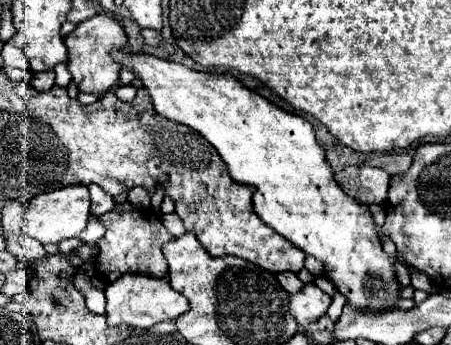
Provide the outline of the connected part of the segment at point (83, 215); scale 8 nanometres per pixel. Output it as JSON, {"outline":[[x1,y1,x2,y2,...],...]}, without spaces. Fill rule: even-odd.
{"outline":[[68,185,50,193,36,195,26,209,26,233,36,233,36,239,46,243,60,243,64,239,76,237,90,219,90,193,84,185]]}

